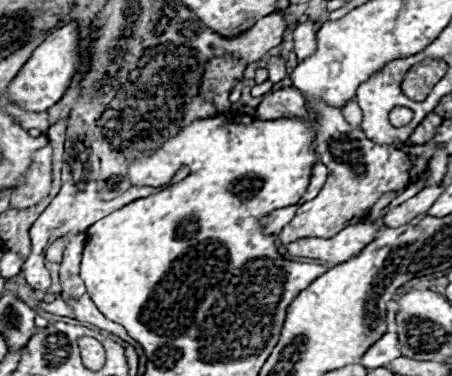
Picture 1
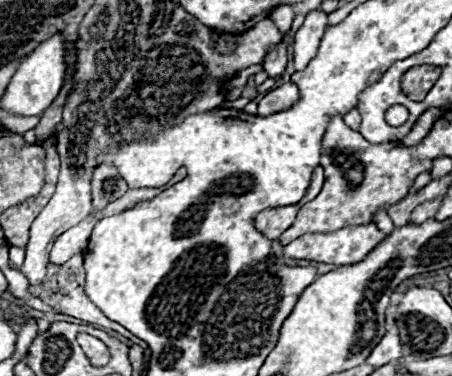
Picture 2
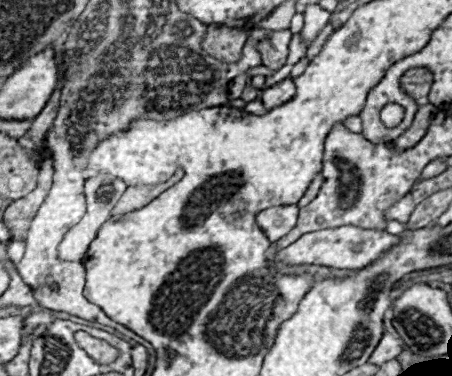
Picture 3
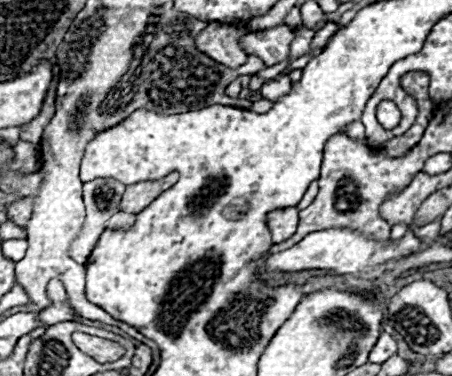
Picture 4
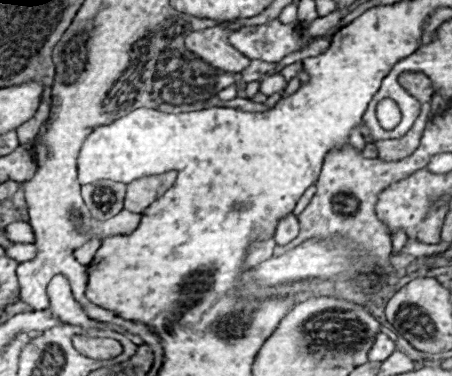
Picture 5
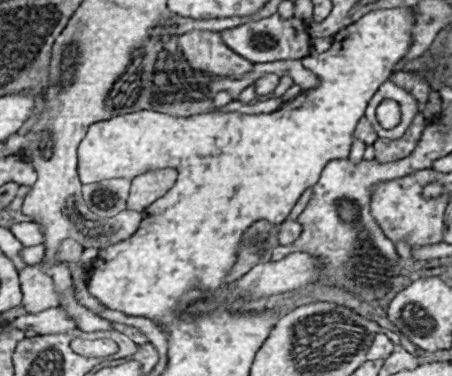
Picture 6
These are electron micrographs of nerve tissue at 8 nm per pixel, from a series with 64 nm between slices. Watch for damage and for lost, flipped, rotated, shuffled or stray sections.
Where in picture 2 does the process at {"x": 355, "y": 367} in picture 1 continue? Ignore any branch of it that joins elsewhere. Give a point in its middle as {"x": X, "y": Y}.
{"x": 355, "y": 375}

